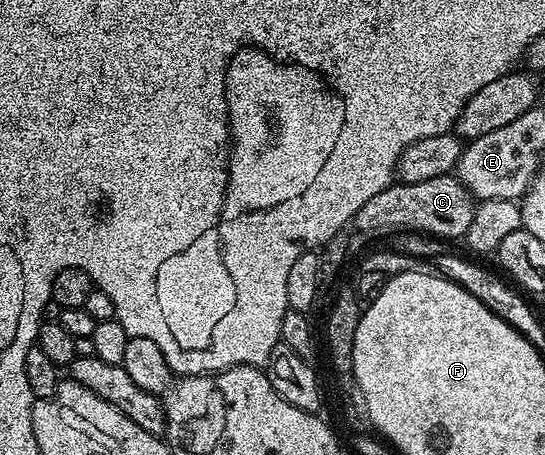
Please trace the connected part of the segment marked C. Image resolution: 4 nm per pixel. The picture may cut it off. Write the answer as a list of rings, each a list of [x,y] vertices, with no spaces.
[[[455,174],[441,178],[429,178],[429,182],[405,184],[393,182],[381,194],[376,194],[357,210],[354,227],[363,232],[375,232],[378,228],[406,230],[436,237],[443,242],[466,237],[473,222],[477,200]]]

